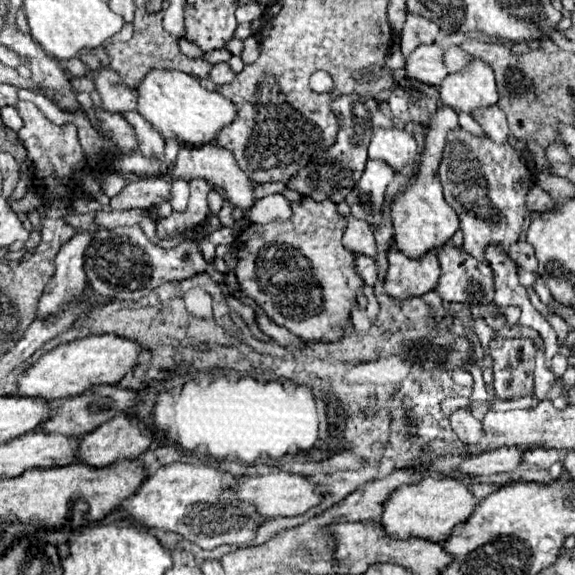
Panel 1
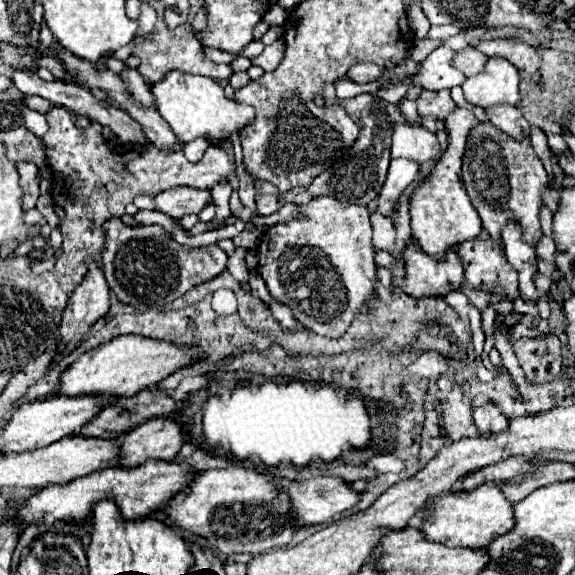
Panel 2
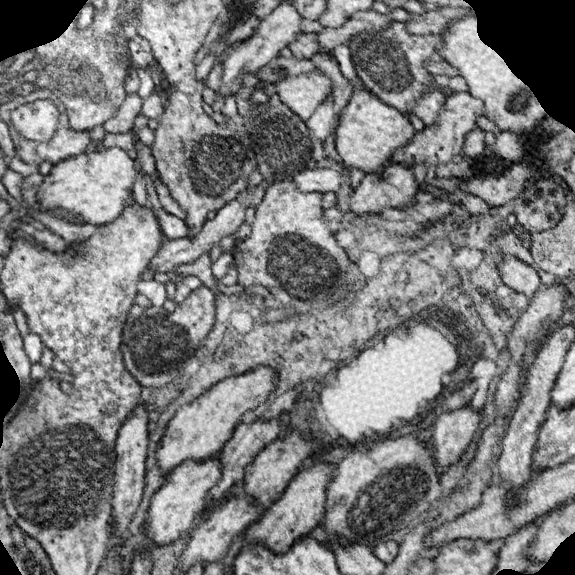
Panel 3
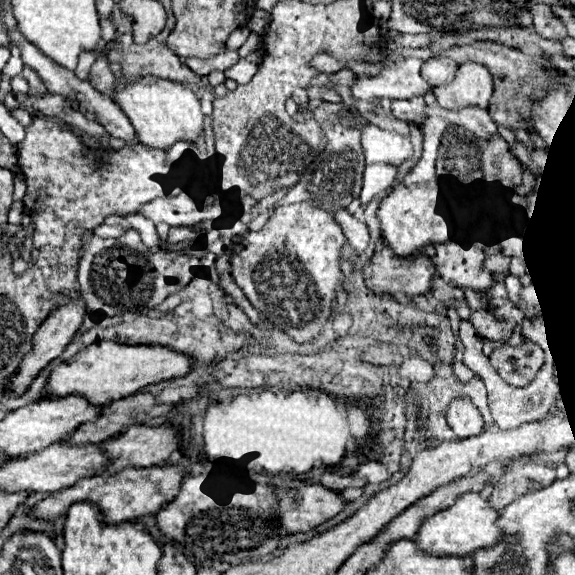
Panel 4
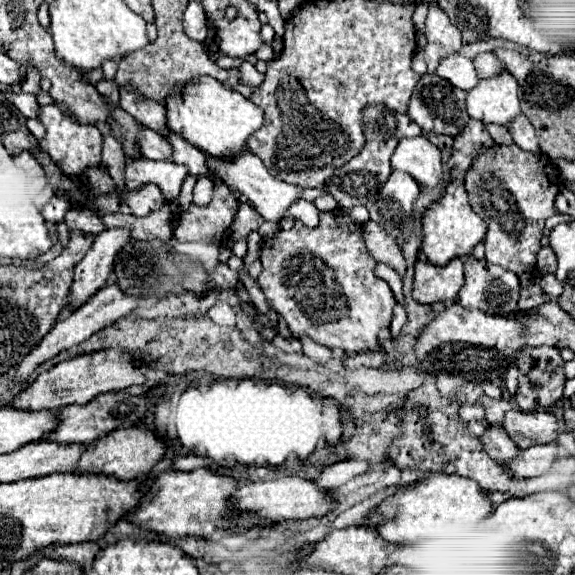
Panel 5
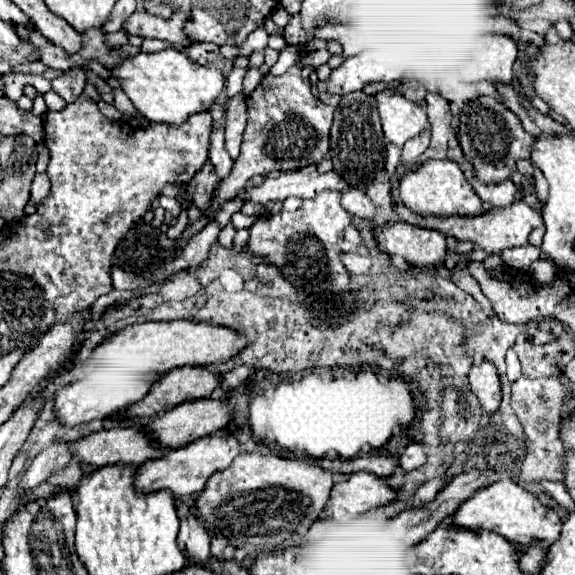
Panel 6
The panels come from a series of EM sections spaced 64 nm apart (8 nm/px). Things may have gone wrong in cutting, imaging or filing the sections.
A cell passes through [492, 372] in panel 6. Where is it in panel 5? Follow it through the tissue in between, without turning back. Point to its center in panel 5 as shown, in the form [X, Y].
[496, 442]

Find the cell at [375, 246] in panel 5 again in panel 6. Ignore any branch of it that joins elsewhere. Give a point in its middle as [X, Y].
[359, 205]

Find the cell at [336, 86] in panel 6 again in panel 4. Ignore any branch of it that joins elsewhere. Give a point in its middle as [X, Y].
[399, 79]

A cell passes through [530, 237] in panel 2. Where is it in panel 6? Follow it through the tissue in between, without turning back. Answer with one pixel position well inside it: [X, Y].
[493, 140]

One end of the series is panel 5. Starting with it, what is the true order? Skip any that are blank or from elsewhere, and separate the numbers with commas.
5, 1, 2, 4, 3, 6

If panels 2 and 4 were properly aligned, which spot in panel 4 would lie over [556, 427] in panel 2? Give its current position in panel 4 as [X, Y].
[531, 436]

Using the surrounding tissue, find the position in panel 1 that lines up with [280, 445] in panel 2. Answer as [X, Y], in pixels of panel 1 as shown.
[255, 440]

